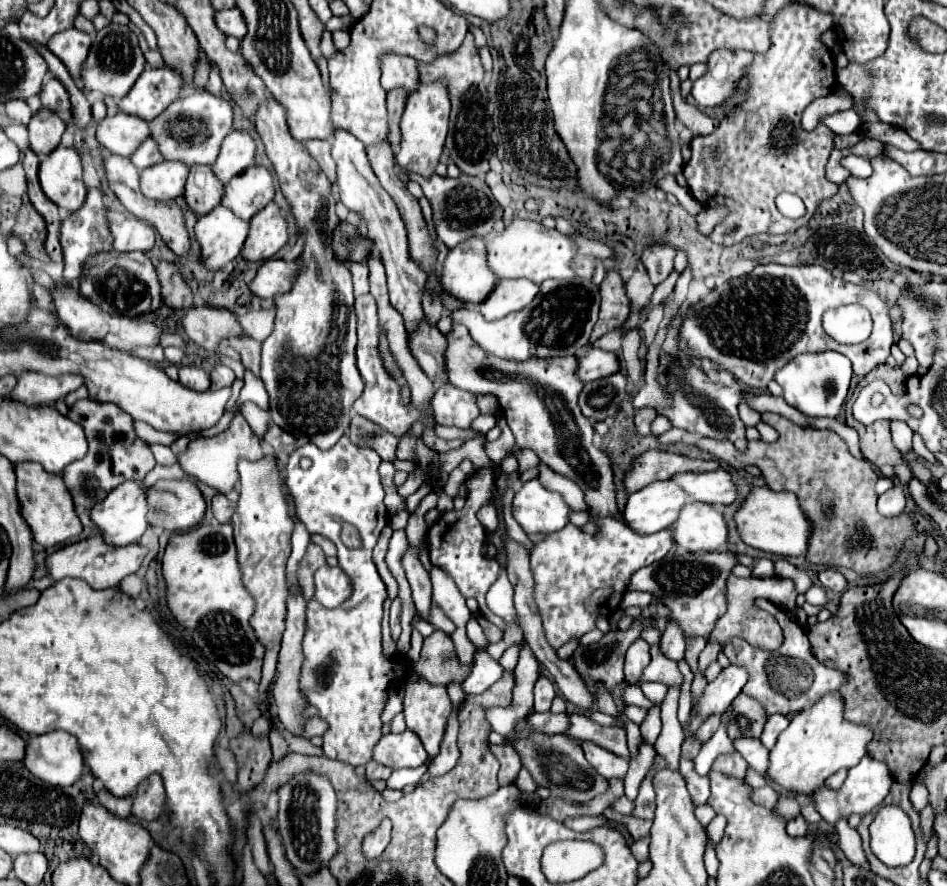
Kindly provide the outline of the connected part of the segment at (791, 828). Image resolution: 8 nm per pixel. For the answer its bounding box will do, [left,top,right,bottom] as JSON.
[787,814,807,836]

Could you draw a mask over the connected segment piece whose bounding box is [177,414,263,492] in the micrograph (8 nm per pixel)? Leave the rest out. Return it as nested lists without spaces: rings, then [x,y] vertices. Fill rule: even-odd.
[[[237,414],[233,418],[231,426],[225,432],[221,432],[219,436],[197,438],[197,440],[189,442],[187,450],[177,456],[177,462],[187,472],[187,476],[195,476],[203,484],[213,486],[219,492],[229,492],[235,486],[235,482],[237,482],[237,460],[239,458],[259,460],[261,456],[263,456],[263,450],[261,450],[259,438],[253,434],[253,430],[245,422],[245,418],[241,414]]]

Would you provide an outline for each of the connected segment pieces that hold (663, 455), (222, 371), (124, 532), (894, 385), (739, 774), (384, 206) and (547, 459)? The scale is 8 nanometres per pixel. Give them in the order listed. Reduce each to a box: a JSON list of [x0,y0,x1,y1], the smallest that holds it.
[[625,450,719,494],[211,364,235,390],[91,480,151,546],[863,364,905,394],[713,752,747,778],[331,130,427,332],[445,324,623,522]]

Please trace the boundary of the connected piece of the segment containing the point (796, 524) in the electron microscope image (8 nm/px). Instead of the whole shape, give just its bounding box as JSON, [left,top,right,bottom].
[735,488,813,556]

